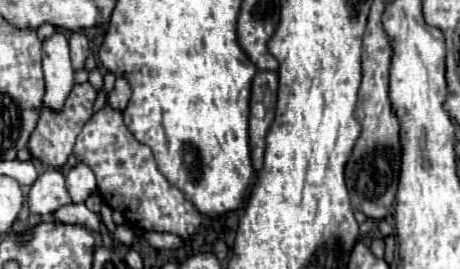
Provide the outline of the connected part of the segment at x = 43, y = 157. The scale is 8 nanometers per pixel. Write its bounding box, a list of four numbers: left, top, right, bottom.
[29,83,97,167]

